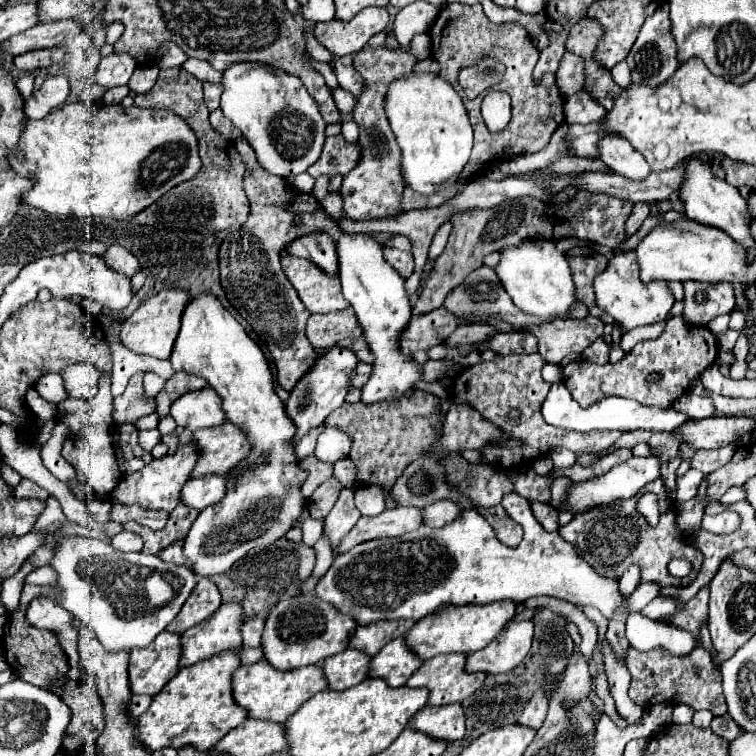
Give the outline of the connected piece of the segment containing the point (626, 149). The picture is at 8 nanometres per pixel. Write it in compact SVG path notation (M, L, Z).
M603 134L599 140L599 158L611 166L615 174L629 180L641 180L651 172L643 154L635 152L625 138L619 138L619 134Z

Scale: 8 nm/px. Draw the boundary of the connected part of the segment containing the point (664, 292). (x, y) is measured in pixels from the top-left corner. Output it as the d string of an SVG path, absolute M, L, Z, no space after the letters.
M635 250L629 252L619 252L615 254L605 272L599 272L595 276L593 282L595 288L595 302L597 306L607 312L609 316L613 316L617 322L623 324L623 334L635 326L645 326L645 324L653 324L659 322L663 318L669 316L669 310L675 302L673 294L669 292L665 282L647 282L643 284L639 278L639 266L635 262Z

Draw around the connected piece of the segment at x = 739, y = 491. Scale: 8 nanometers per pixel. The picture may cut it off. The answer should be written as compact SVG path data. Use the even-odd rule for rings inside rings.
M733 486L719 499L723 504L733 504L740 500L744 500L746 493L743 486Z

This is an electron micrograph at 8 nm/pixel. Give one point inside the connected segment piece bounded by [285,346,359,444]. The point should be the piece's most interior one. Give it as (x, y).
(323, 389)

